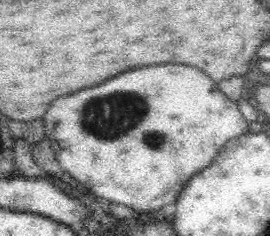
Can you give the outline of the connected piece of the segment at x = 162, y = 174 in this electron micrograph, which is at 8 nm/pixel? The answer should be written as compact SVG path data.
M158 64L158 66L144 66L144 68L128 70L128 72L120 74L120 76L116 76L116 78L110 78L110 80L102 82L102 86L86 88L86 90L80 90L80 92L76 92L72 96L58 98L48 108L43 122L44 127L46 127L46 138L51 142L51 147L56 154L61 170L71 174L78 182L83 184L87 191L91 192L100 201L129 206L135 210L136 215L143 212L157 211L162 206L166 206L166 204L174 204L178 194L180 194L180 190L192 178L192 174L196 174L198 170L209 166L210 162L213 162L221 152L220 150L222 150L226 142L249 133L249 123L241 116L234 100L228 100L218 90L218 86L204 72L200 72L198 68L194 68L194 66L176 66L176 64Z

